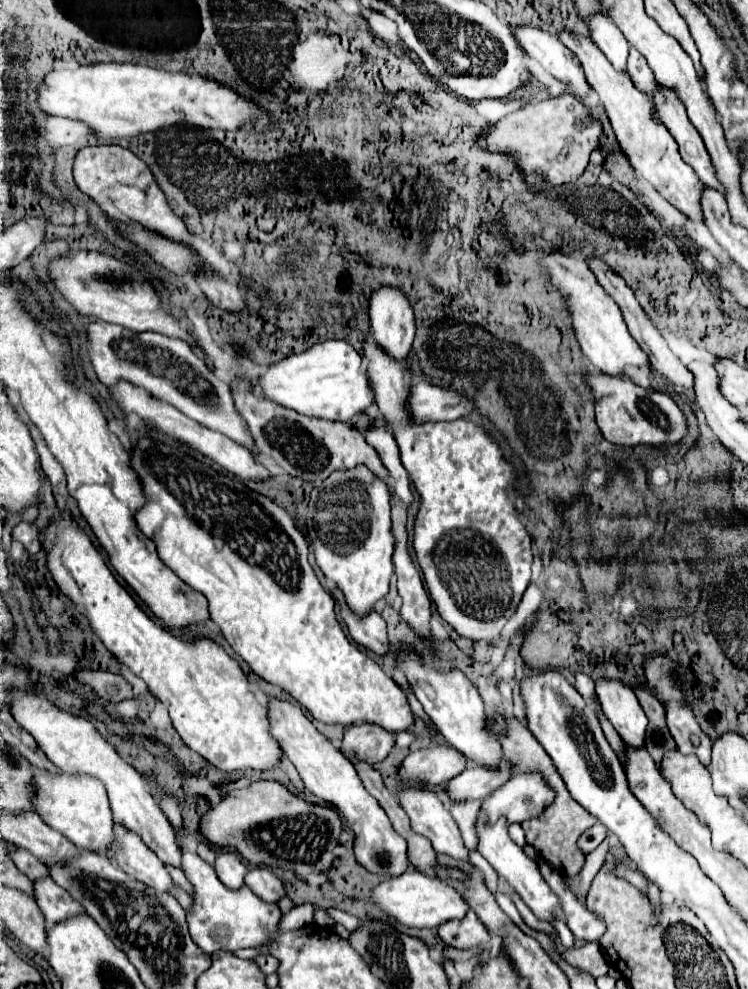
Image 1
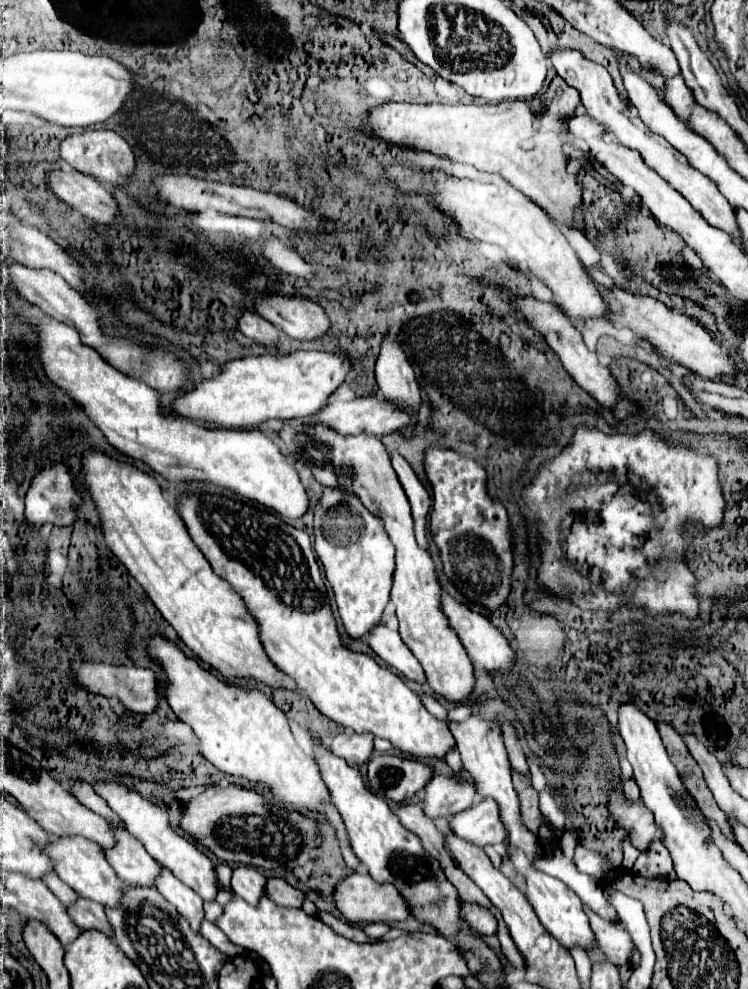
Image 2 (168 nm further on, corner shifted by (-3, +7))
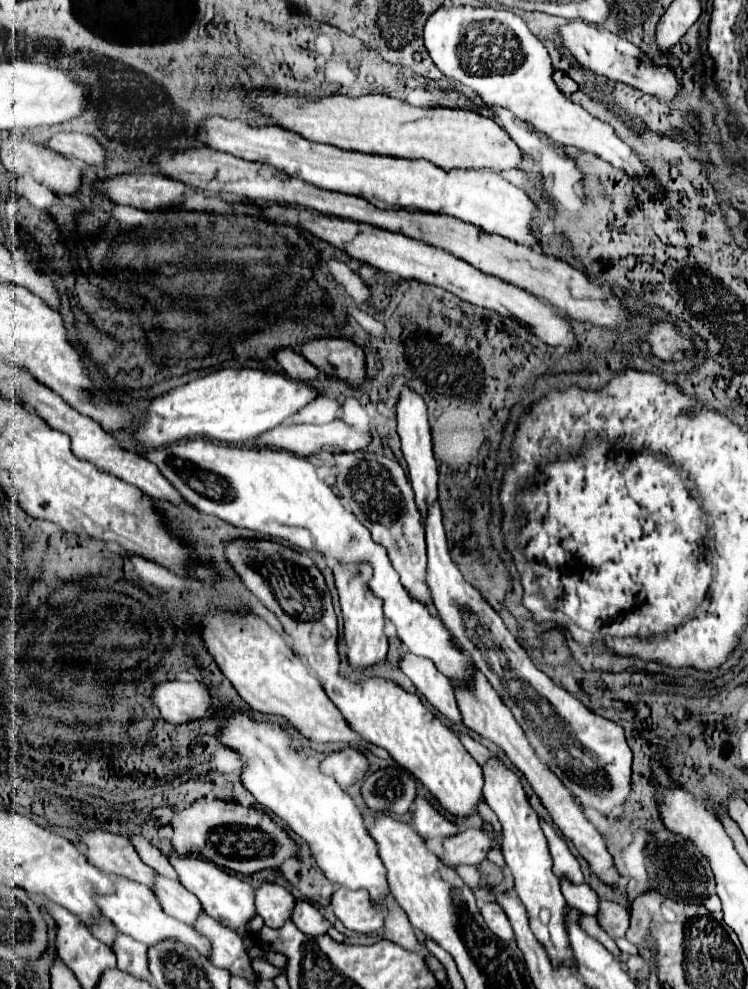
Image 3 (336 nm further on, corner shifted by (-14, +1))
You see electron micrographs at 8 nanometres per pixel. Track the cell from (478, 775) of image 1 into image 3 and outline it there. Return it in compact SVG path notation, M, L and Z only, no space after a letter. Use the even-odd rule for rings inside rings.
M418 797L414 801L414 811L412 811L412 823L416 833L428 841L428 839L436 839L436 837L450 837L456 835L458 827L444 819L444 815L424 797Z

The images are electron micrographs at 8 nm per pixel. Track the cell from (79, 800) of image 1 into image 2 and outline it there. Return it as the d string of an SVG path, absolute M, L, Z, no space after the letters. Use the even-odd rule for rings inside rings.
M111 823L109 829L115 837L115 845L111 849L105 849L103 853L107 863L115 869L117 877L127 885L153 887L153 879L159 871L155 859L125 827L117 827L115 823Z

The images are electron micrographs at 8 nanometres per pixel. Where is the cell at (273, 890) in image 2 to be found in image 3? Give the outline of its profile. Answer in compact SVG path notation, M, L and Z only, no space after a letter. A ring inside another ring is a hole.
M296 901L296 907L294 907L294 917L292 917L294 925L310 935L310 937L320 937L320 935L326 935L328 929L330 929L330 923L322 917L322 913L308 901Z

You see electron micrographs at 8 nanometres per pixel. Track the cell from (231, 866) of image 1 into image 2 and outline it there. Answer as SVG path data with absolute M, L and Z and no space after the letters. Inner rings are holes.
M239 865L233 869L233 875L231 875L231 889L243 897L247 903L255 905L259 895L263 893L263 887L265 887L265 875L259 873L257 869L253 867L245 867L245 865Z

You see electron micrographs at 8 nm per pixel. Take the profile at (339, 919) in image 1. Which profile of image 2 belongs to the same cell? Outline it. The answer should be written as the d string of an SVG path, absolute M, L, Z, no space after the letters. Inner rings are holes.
M371 923L364 926L362 930L370 937L381 938L390 930L390 927L385 923Z

